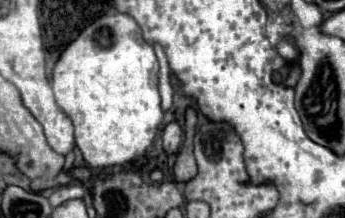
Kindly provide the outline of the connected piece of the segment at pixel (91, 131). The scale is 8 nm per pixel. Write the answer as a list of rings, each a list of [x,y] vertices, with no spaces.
[[[100,16],[62,52],[52,74],[56,104],[74,124],[76,146],[92,168],[122,166],[142,156],[154,142],[160,122],[158,60],[132,16]]]

